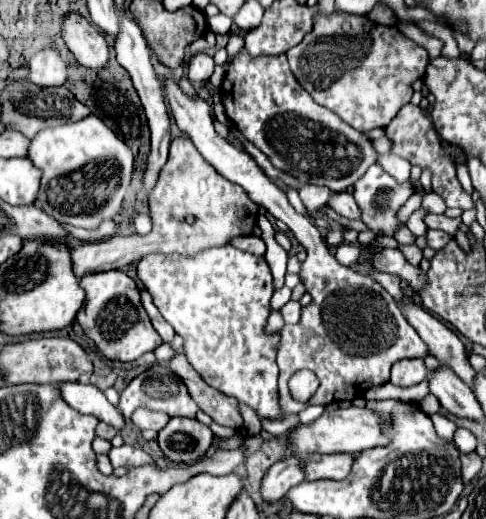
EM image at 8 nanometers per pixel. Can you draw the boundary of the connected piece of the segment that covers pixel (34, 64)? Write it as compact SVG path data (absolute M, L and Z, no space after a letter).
M46 47L30 59L28 79L40 87L56 87L66 81L66 61L56 47Z

